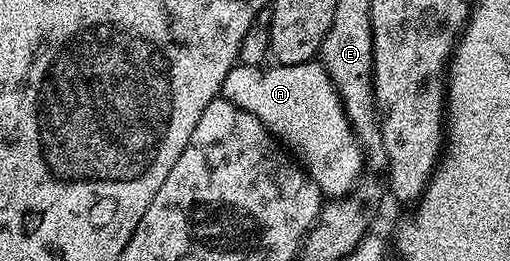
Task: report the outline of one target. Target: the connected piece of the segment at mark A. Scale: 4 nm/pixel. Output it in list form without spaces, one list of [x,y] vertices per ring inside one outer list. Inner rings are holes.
[[[310,60],[308,62],[289,64],[264,64],[261,66],[244,66],[237,64],[227,73],[223,81],[222,97],[227,98],[237,108],[257,116],[268,132],[301,163],[307,175],[319,185],[320,190],[328,199],[341,198],[351,193],[360,181],[365,155],[363,147],[359,145],[357,136],[353,132],[351,122],[339,99],[337,88],[323,67],[322,61]]]

